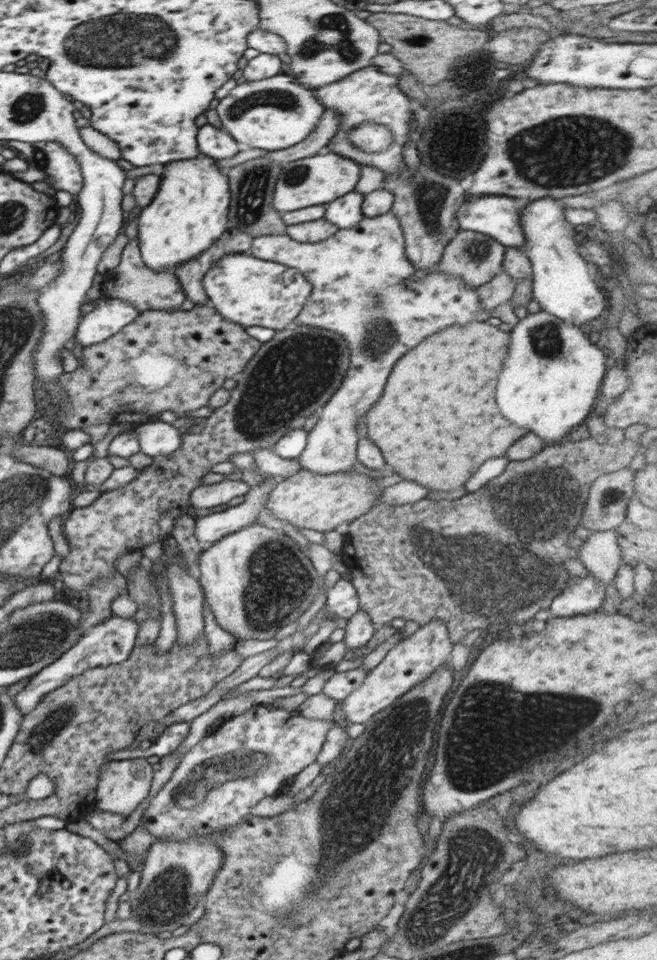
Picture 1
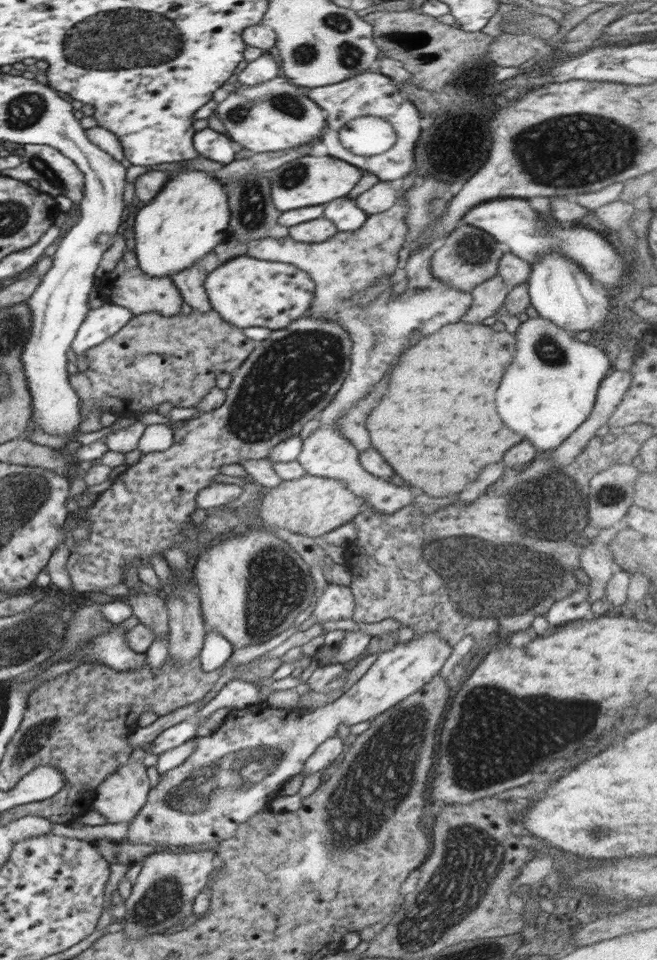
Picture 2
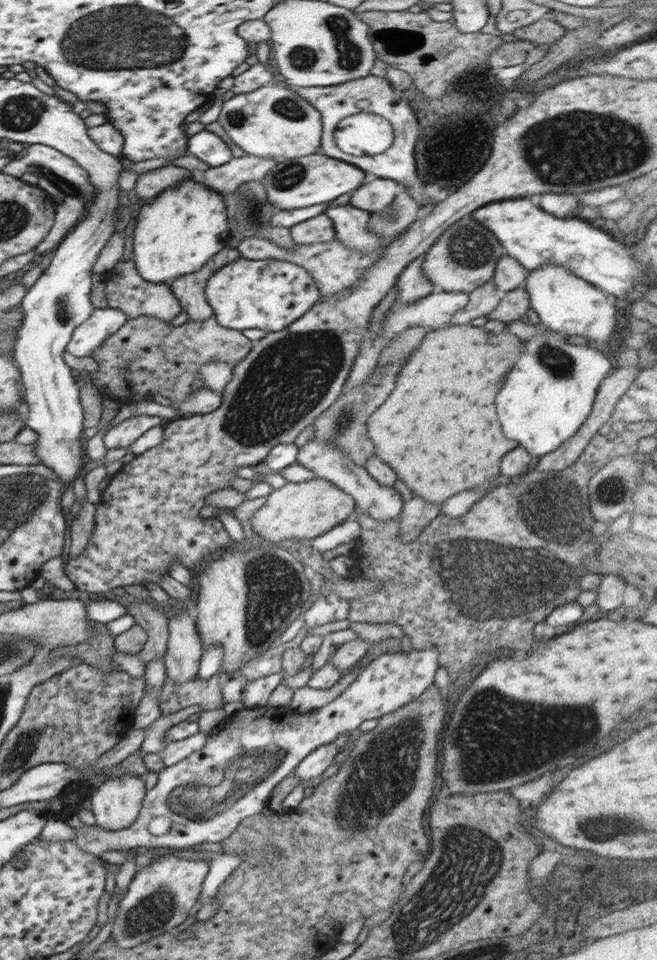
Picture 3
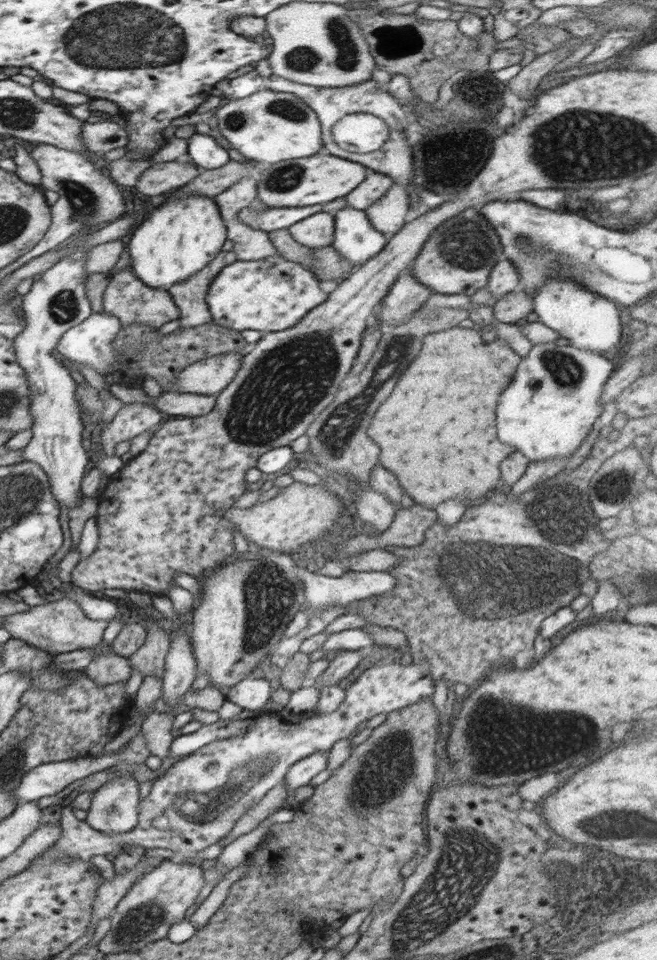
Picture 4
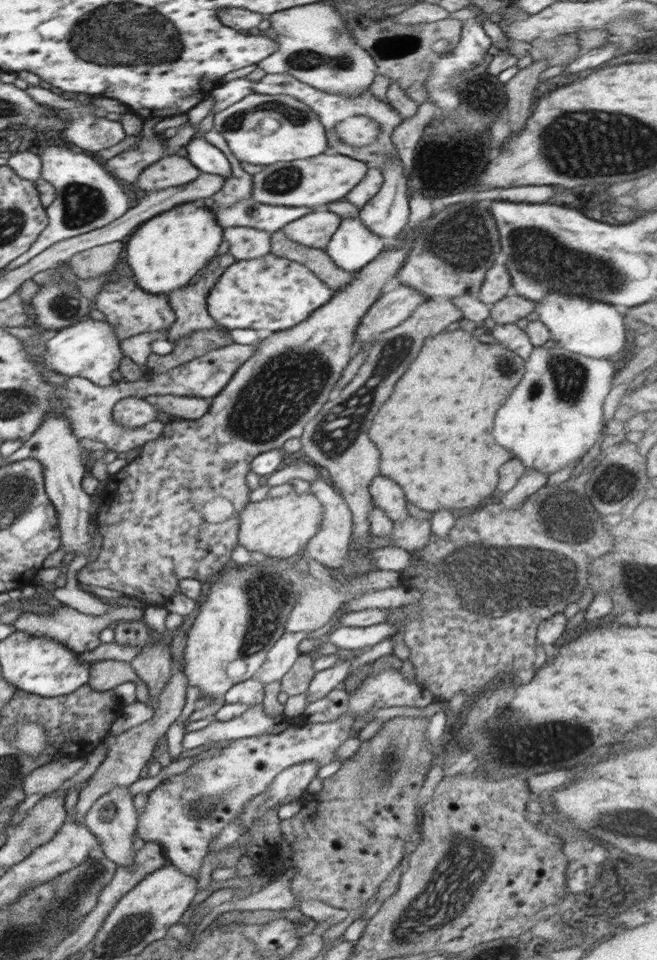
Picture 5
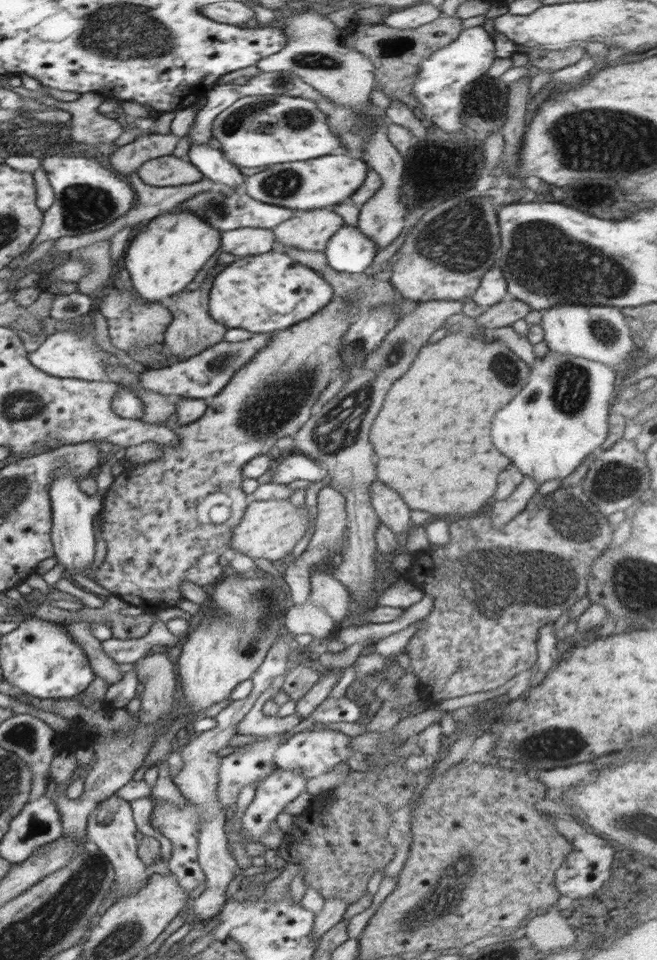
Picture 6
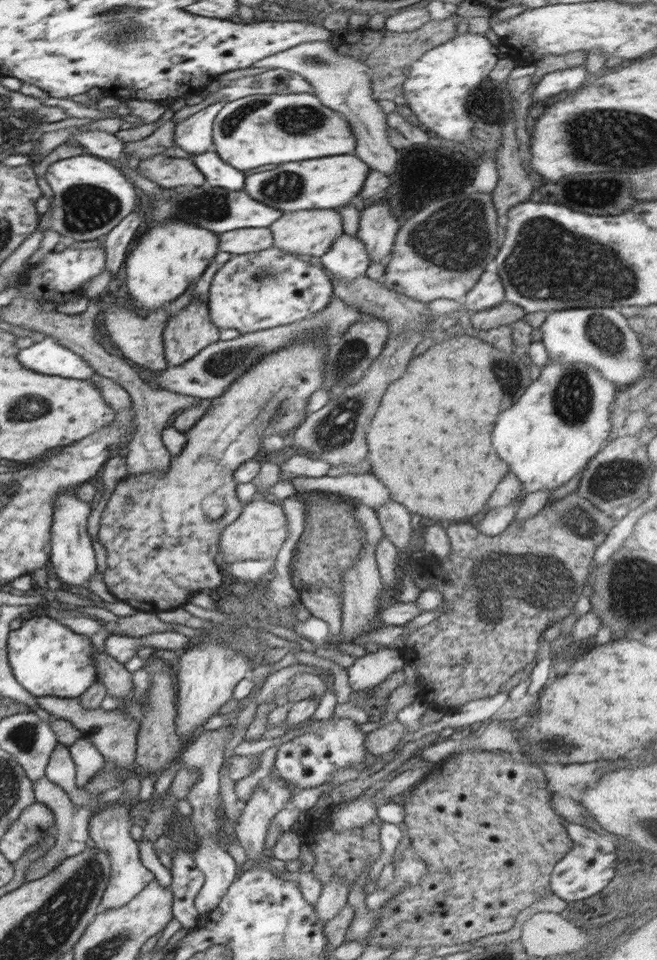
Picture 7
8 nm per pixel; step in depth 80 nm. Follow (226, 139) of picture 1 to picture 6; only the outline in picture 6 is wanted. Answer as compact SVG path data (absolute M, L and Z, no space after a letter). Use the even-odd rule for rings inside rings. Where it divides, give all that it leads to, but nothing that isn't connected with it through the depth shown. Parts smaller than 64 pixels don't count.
M194 144L189 149L188 158L203 176L213 180L217 187L235 187L245 182L245 175L224 157L220 149L214 149L210 145Z

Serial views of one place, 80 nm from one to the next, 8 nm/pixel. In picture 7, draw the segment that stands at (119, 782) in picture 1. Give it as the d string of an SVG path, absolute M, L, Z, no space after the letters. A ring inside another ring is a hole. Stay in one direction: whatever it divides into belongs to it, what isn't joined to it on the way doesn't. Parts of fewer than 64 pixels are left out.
M123 802L108 803L107 807L94 812L91 816L89 838L96 843L98 849L108 855L110 863L112 863L112 874L108 887L102 895L102 901L98 904L98 913L126 905L155 879L154 874L142 865L136 841L130 836L131 817L131 815L128 815L128 808L124 806Z

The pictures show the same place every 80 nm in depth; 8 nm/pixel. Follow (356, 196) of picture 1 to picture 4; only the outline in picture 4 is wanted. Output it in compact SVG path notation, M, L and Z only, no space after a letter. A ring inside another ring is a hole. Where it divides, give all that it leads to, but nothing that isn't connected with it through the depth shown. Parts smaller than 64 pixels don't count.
M348 206L335 212L333 217L335 233L330 245L355 268L362 266L386 246L389 237L371 225L365 210Z

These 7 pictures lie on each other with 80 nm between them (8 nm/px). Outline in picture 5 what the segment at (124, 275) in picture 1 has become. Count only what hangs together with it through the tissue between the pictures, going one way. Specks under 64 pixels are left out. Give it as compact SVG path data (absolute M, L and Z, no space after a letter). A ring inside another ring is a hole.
M121 276L117 282L105 285L95 297L97 309L114 329L119 343L142 333L160 332L170 328L176 320L169 298L162 293L149 293L141 289L134 278Z

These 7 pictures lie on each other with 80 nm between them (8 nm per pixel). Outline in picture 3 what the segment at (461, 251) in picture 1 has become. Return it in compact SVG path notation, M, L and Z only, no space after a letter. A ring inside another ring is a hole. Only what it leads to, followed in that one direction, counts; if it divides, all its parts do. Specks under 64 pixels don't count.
M468 214L437 238L424 254L423 268L425 275L442 290L470 294L493 278L498 259L504 255L506 249L499 243L496 235ZM436 264L440 264L440 268L436 268Z

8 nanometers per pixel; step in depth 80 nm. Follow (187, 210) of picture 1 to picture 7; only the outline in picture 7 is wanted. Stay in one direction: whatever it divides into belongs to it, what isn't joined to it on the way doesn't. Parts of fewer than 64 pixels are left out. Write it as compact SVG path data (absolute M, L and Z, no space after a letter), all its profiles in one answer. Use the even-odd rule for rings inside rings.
M182 219L152 223L140 238L133 242L125 260L126 284L133 299L140 302L138 312L148 314L158 307L167 307L206 270L218 253L218 234Z

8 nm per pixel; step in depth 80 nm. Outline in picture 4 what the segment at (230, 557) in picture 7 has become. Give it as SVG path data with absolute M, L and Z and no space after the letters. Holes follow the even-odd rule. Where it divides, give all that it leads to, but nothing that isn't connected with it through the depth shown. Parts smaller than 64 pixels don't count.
M293 483L274 498L250 508L230 507L223 515L242 532L246 540L254 542L262 552L270 550L296 555L300 546L318 540L335 527L345 510L342 499L322 486Z

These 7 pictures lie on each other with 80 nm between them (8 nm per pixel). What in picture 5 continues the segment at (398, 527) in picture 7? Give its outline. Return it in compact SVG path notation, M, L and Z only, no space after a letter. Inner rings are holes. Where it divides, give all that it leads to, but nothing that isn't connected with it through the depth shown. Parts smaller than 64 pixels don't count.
M376 476L369 484L369 493L374 506L383 508L394 523L404 520L408 516L404 492L390 478Z

